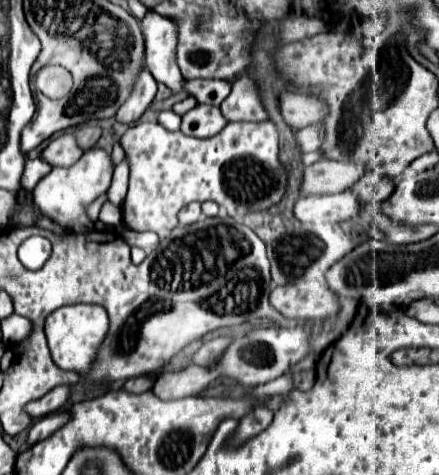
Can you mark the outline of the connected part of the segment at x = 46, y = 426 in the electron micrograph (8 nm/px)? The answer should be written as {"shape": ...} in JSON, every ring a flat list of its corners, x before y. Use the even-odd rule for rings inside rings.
{"shape":[[65,410,49,414,49,416,33,422,33,426,29,428,27,442,29,444,37,444,39,440,45,440,51,432,55,432,55,428,61,428,61,424,67,424,67,412]]}

